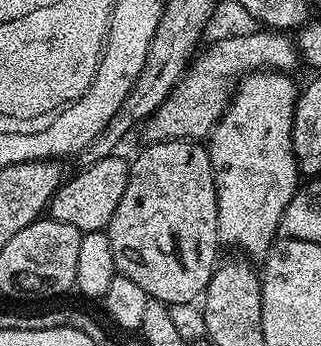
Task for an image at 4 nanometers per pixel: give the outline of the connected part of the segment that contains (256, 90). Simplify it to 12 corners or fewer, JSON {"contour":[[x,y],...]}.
{"contour":[[239,78],[206,138],[223,244],[263,258],[302,181],[298,98]]}

